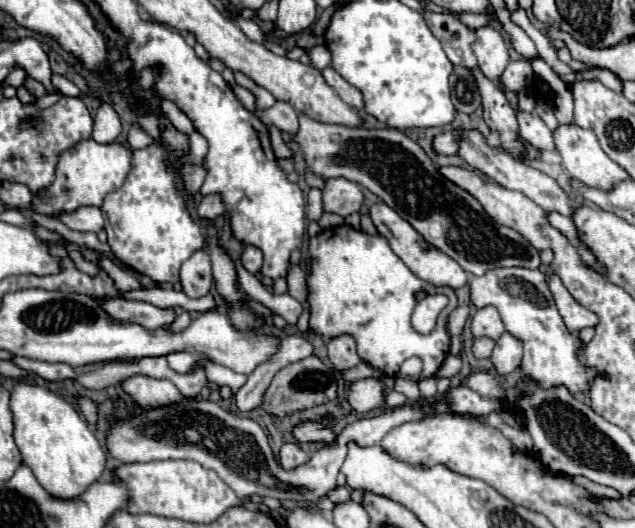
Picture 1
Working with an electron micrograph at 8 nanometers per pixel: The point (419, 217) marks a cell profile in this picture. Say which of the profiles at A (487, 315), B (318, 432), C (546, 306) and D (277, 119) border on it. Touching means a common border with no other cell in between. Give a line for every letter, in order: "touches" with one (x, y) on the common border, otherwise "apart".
A: apart
B: apart
C: touches (503, 266)
D: touches (298, 126)

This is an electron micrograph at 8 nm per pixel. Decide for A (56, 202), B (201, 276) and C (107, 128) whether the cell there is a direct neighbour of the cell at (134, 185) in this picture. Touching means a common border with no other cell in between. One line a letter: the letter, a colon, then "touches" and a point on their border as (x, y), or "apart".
A: touches (123, 182)
B: touches (187, 259)
C: apart

